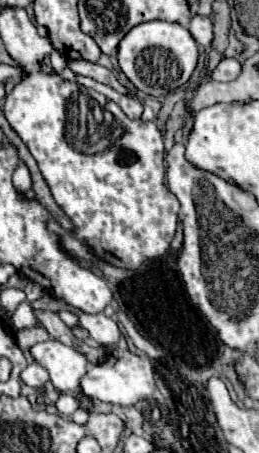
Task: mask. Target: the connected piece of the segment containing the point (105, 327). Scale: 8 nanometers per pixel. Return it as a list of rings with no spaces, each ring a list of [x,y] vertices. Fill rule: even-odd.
[[[77,314],[77,318],[97,344],[115,346],[119,342],[121,330],[113,318],[107,318],[105,314]]]

